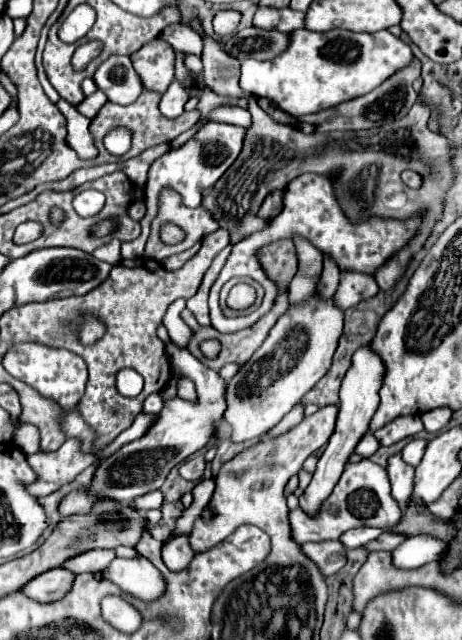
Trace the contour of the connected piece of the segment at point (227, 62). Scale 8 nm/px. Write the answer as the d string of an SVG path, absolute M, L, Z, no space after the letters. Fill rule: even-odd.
M203 35L205 47L203 47L203 81L205 87L211 89L213 93L229 99L239 99L239 97L251 97L239 87L239 61L225 51L221 51L219 43Z

